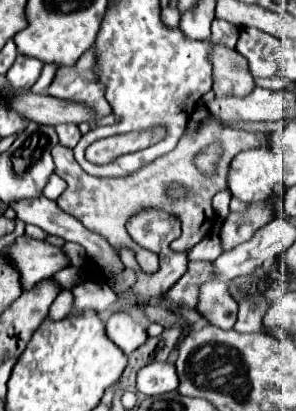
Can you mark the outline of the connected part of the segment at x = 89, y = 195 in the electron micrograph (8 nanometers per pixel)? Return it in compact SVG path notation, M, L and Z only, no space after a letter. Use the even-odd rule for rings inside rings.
M207 118L205 124L199 130L183 134L179 144L175 146L175 150L171 150L169 154L157 158L155 162L147 164L139 172L135 172L131 176L125 176L125 178L95 178L95 176L87 174L85 170L81 170L81 166L73 158L71 148L65 148L65 146L57 144L53 148L55 174L61 176L67 182L65 192L57 198L57 206L61 206L61 210L65 210L67 214L75 216L91 232L97 232L97 234L105 236L109 240L109 244L113 244L115 250L119 250L121 246L133 248L141 270L145 274L155 274L159 270L159 256L155 252L151 252L151 250L141 248L137 242L133 242L131 236L125 236L125 222L135 212L139 212L143 208L161 208L161 210L177 216L181 220L181 226L183 226L183 234L175 242L171 242L171 250L189 250L189 248L193 248L197 242L201 242L211 232L211 228L215 224L215 212L211 208L211 198L219 190L227 188L227 172L229 172L231 160L241 150L259 146L263 140L269 140L267 136L269 134L257 134L257 132L225 128L219 122L215 122L213 118ZM215 140L219 140L223 144L223 158L219 162L219 174L213 176L213 178L207 178L197 170L197 166L193 164L193 158L197 156L199 150L203 150L203 146L207 146L207 144L211 144ZM171 182L185 184L191 190L191 196L185 198L185 200L173 200L171 202L165 196L165 184L171 184Z

